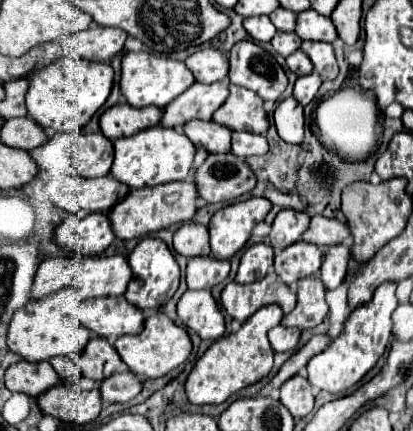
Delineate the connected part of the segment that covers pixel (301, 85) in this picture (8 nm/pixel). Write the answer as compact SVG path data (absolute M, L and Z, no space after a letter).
M312 71L310 75L298 77L296 83L294 83L294 97L296 97L296 101L300 105L308 105L314 99L320 83L322 83L322 79L320 79L320 75L316 71Z

